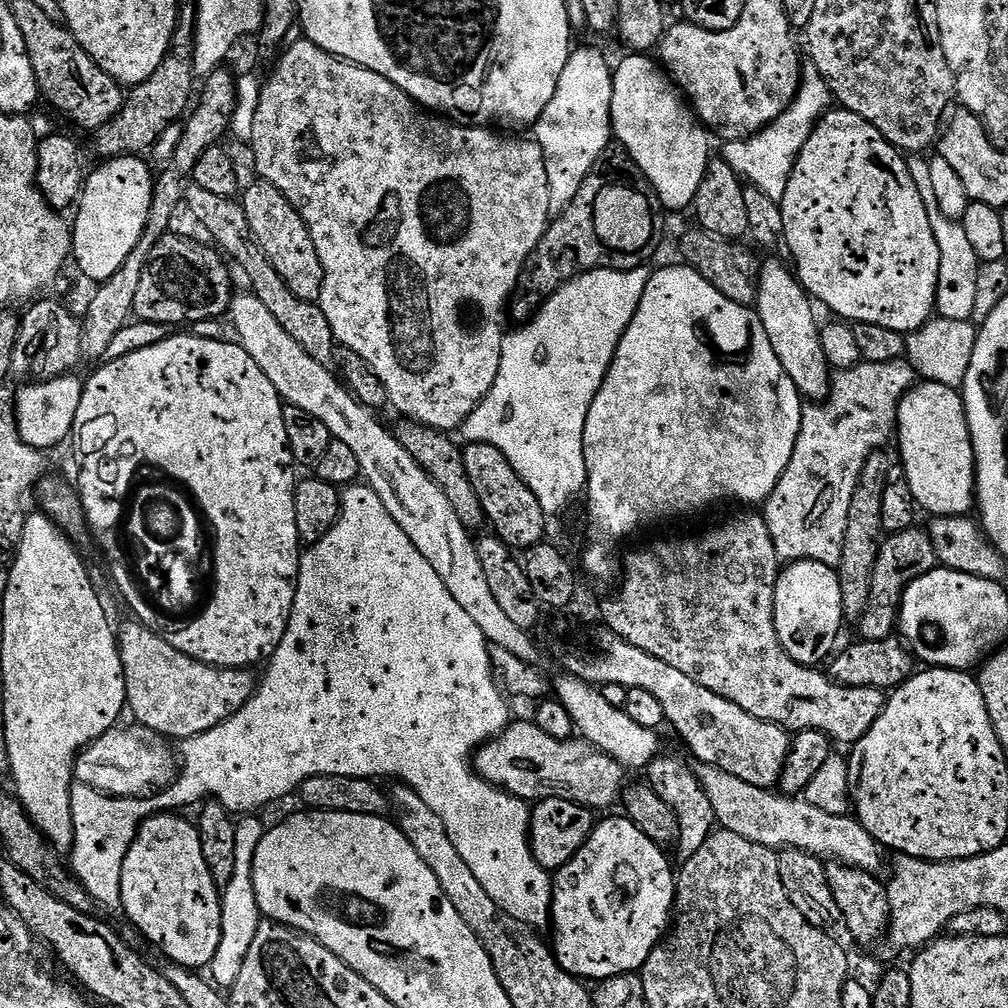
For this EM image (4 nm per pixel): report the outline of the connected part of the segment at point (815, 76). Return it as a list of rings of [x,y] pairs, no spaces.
[[[811,66],[805,67],[788,108],[772,124],[767,124],[762,131],[755,132],[748,139],[727,141],[723,145],[723,159],[727,160],[729,166],[751,187],[762,190],[762,194],[779,202],[786,194],[786,182],[790,182],[790,174],[802,146],[806,146],[810,134],[833,100],[828,83],[820,77],[818,70]]]

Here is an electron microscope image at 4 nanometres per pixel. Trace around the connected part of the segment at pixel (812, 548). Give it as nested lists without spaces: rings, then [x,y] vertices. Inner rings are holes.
[[[904,358],[894,362],[861,362],[853,368],[837,371],[831,377],[826,399],[823,402],[809,403],[805,407],[790,466],[786,466],[778,486],[762,508],[762,515],[768,521],[774,550],[781,561],[813,560],[839,569],[842,542],[846,538],[846,518],[850,514],[850,498],[854,498],[858,474],[869,454],[883,449],[884,440],[893,439],[900,400],[914,387],[917,380],[917,372]]]

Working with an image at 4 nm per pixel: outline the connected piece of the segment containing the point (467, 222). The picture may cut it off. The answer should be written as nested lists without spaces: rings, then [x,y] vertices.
[[[306,38],[294,42],[293,45],[283,49],[284,57],[276,64],[276,69],[272,72],[272,77],[265,79],[261,87],[261,101],[258,102],[258,110],[254,116],[254,132],[250,143],[252,156],[256,159],[256,168],[259,179],[265,180],[268,184],[273,184],[279,192],[281,192],[288,201],[294,206],[294,210],[298,210],[298,214],[302,218],[302,222],[306,222],[306,226],[310,230],[310,238],[314,242],[314,250],[318,250],[318,258],[322,262],[322,270],[324,277],[322,278],[322,286],[320,287],[320,299],[318,301],[322,314],[326,314],[326,322],[330,322],[330,330],[336,337],[336,343],[339,347],[354,350],[354,354],[358,354],[358,358],[362,358],[370,366],[370,370],[374,370],[374,374],[378,374],[378,378],[382,382],[382,386],[386,386],[386,394],[388,395],[388,404],[396,407],[405,417],[405,421],[414,424],[425,424],[428,428],[437,428],[438,431],[448,434],[453,430],[459,429],[464,423],[464,419],[484,400],[489,390],[494,386],[494,378],[500,377],[498,374],[498,366],[500,365],[500,355],[502,354],[502,342],[506,335],[506,327],[504,328],[504,304],[509,303],[510,297],[515,291],[516,285],[520,281],[520,271],[524,269],[524,264],[532,256],[532,251],[538,246],[538,242],[544,237],[544,231],[550,223],[550,186],[548,185],[548,175],[546,174],[546,166],[544,165],[544,155],[539,144],[535,139],[528,140],[511,140],[511,135],[501,134],[496,130],[486,128],[477,128],[459,122],[453,122],[447,118],[437,118],[433,113],[423,109],[415,100],[406,95],[398,86],[394,86],[394,82],[390,82],[386,78],[382,78],[382,74],[374,74],[374,70],[366,70],[357,64],[350,64],[346,60],[340,60],[337,56],[332,56],[326,50],[319,48],[314,42],[310,42]]]

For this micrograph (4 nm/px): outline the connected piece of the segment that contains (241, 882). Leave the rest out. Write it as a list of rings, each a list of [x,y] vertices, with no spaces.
[[[248,816],[245,820],[242,820],[242,818],[236,820],[236,829],[234,830],[234,874],[231,875],[230,882],[222,885],[220,894],[220,905],[222,906],[222,938],[218,942],[218,954],[214,954],[210,965],[210,979],[221,990],[231,990],[234,982],[238,982],[238,973],[242,970],[242,962],[246,962],[246,953],[250,951],[250,945],[254,942],[254,934],[258,934],[262,923],[260,907],[254,898],[252,867],[254,866],[254,854],[258,850],[258,842],[262,842],[265,831],[266,824],[263,824],[256,816]]]

